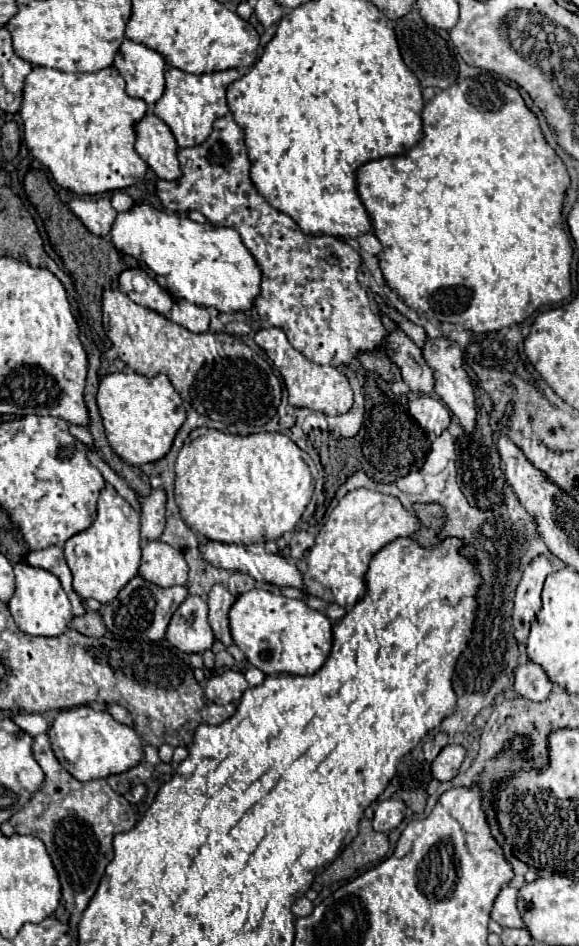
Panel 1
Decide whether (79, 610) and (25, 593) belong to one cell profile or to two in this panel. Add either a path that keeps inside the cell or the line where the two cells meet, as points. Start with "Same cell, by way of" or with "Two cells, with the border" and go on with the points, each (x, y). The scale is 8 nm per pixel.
Two cells, with the border (24, 562), (28, 566), (48, 570), (55, 577), (58, 577), (64, 592), (66, 592), (70, 599), (72, 614), (75, 617)

